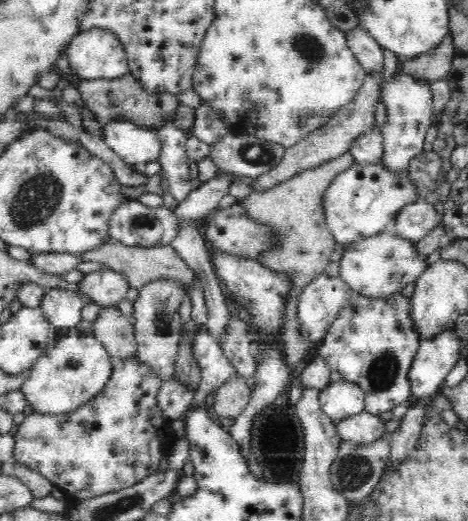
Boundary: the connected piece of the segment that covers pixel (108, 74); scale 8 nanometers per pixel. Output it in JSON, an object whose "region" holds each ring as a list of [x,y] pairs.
{"region":[[[96,29],[76,34],[64,48],[70,73],[81,81],[116,80],[131,74],[127,58],[110,31]]]}

